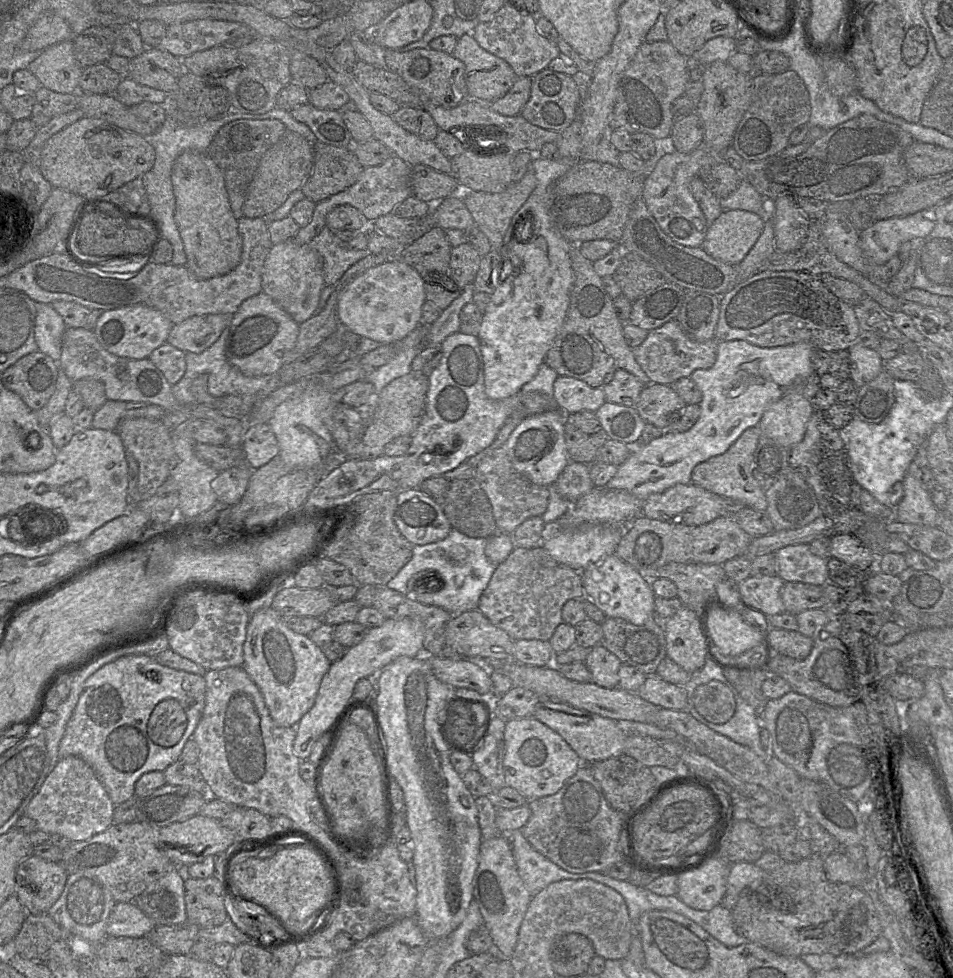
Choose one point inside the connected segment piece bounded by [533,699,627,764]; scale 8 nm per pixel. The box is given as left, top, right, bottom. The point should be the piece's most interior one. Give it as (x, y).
(593, 738)

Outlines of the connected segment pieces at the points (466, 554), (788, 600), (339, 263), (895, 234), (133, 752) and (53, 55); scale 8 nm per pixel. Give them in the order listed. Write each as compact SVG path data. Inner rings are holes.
M452 528L443 540L425 545L414 545L409 562L386 586L421 604L441 607L451 616L459 616L463 612L475 610L496 568L496 565L491 563L485 555L486 540L470 538ZM420 571L435 572L440 581L439 589L422 593L423 590L418 588L415 592L408 592L408 580Z
M785 582L780 590L785 612L796 615L804 610L824 608L822 586Z
M326 226L308 245L322 257L326 286L335 284L352 265L370 254L367 249L349 250L342 247L335 233Z
M922 212L874 221L860 232L860 247L867 258L882 265L898 254L904 242L926 237L934 226Z
M145 654L119 657L101 667L85 681L77 705L66 725L64 736L60 742L59 759L67 756L76 756L83 759L94 770L112 802L115 805L121 804L135 795L135 784L144 773L150 771L163 772L169 765L179 759L185 743L191 738L201 719L205 706L205 696L206 681L204 676L163 666L154 657Z
M72 40L47 47L27 69L37 77L41 86L49 90L63 94L79 91L83 68L74 55Z

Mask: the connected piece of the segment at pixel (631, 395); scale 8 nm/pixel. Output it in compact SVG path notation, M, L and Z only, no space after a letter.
M618 369L612 380L603 386L607 402L626 407L635 407L645 385L634 375L623 369Z

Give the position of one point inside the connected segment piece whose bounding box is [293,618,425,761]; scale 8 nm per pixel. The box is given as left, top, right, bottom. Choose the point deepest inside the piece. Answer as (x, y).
(381, 645)

